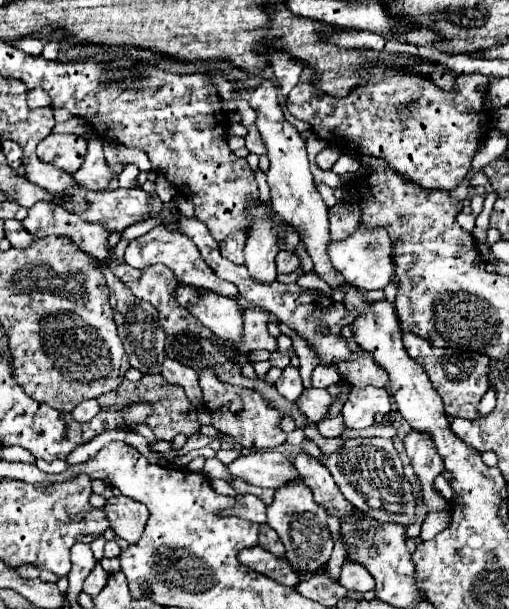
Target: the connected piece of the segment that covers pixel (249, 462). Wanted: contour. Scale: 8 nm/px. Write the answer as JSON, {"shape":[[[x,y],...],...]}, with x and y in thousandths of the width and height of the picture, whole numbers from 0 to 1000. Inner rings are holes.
{"shape":[[[534,739],[472,749],[448,768],[464,785],[534,805],[546,805],[550,798],[558,798],[558,791],[593,788],[582,765],[574,765],[574,755],[562,745]]]}

